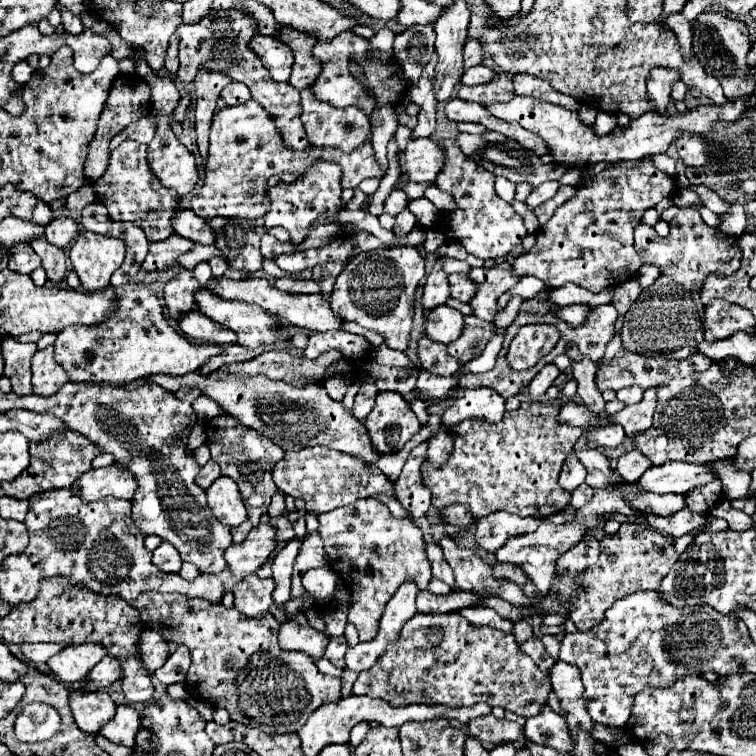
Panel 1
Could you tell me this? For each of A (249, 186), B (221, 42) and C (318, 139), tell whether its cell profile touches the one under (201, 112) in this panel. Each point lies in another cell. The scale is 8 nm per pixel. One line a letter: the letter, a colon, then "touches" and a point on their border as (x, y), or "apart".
A: touches (207, 139)
B: touches (213, 70)
C: apart

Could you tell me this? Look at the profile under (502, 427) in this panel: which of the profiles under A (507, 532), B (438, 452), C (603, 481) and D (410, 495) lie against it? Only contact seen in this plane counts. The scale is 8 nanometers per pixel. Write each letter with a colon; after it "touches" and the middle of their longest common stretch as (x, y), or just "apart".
A: touches (510, 513)
B: touches (450, 452)
C: touches (577, 441)
D: touches (425, 483)

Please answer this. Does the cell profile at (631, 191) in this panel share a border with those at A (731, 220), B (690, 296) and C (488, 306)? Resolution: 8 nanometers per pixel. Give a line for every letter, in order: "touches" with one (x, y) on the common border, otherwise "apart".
A: apart
B: touches (634, 246)
C: touches (515, 271)

